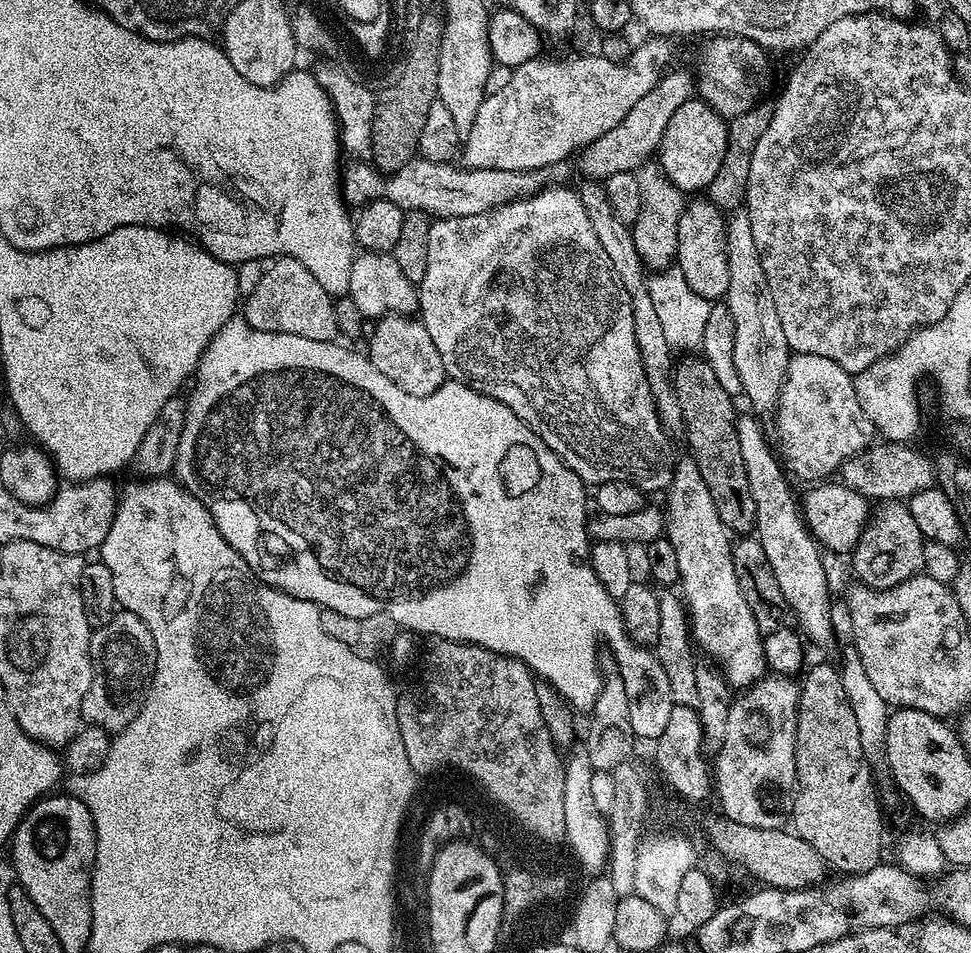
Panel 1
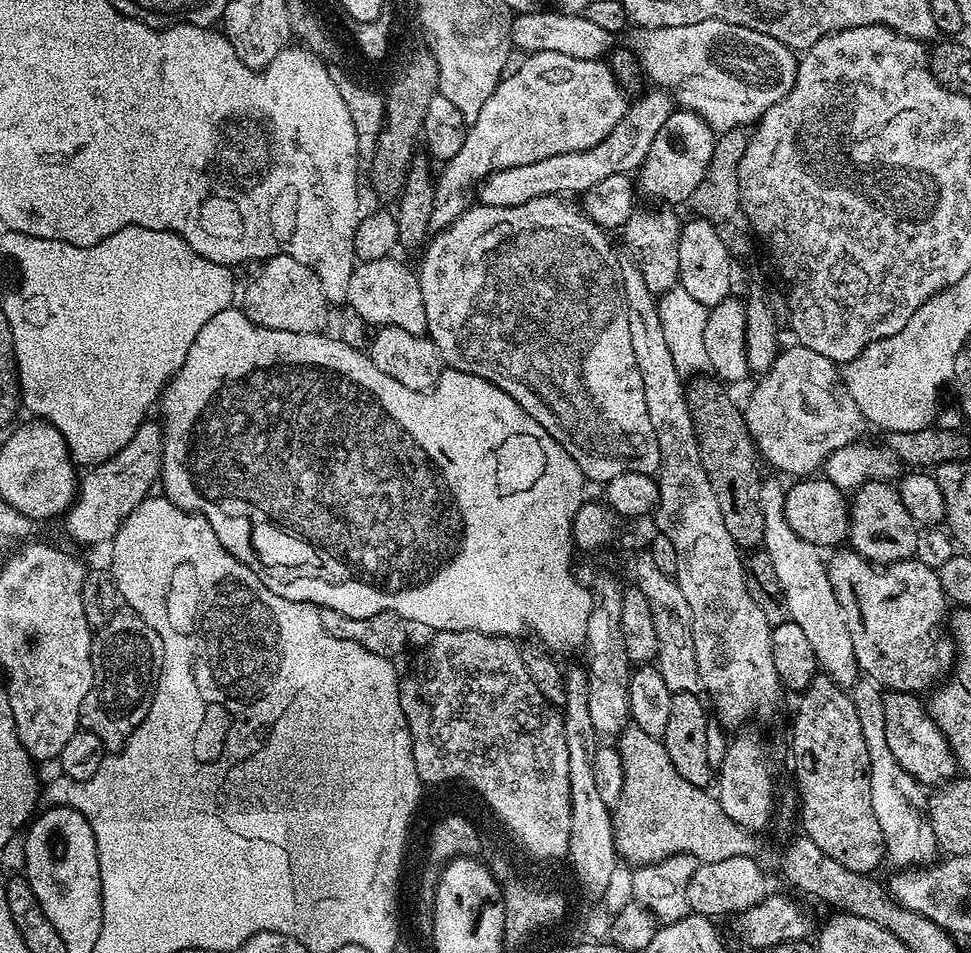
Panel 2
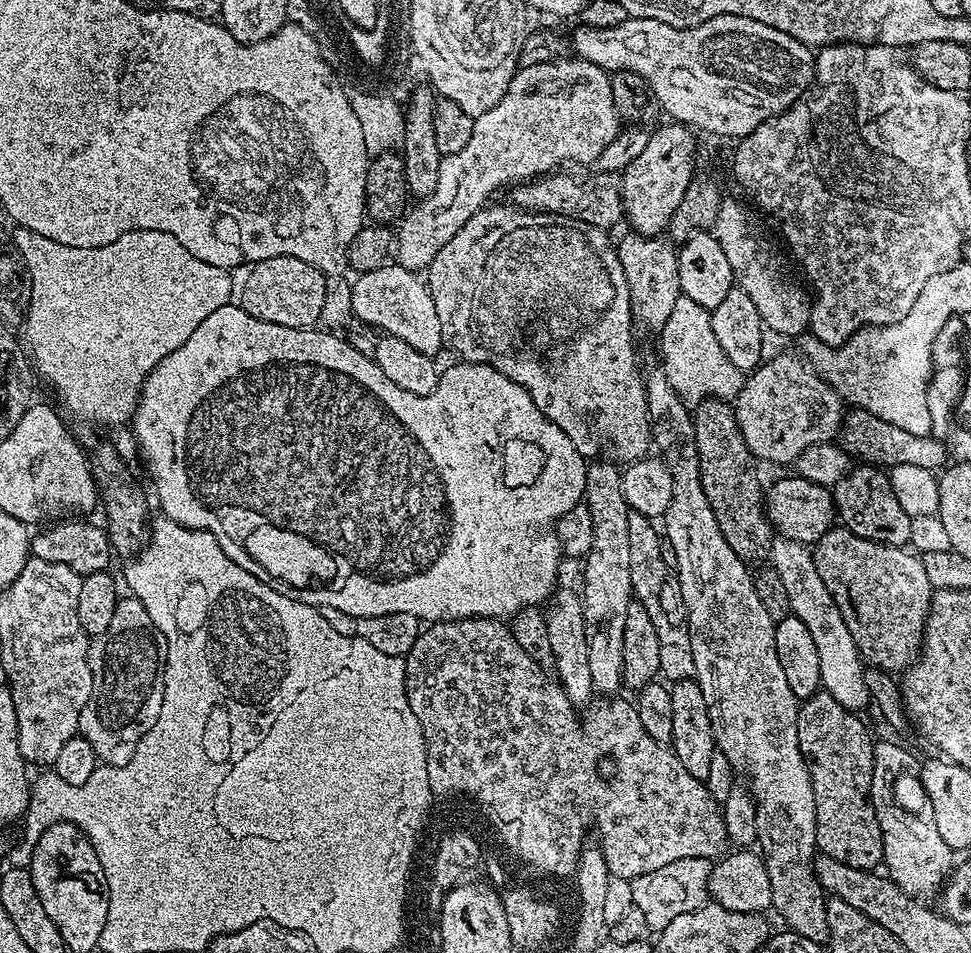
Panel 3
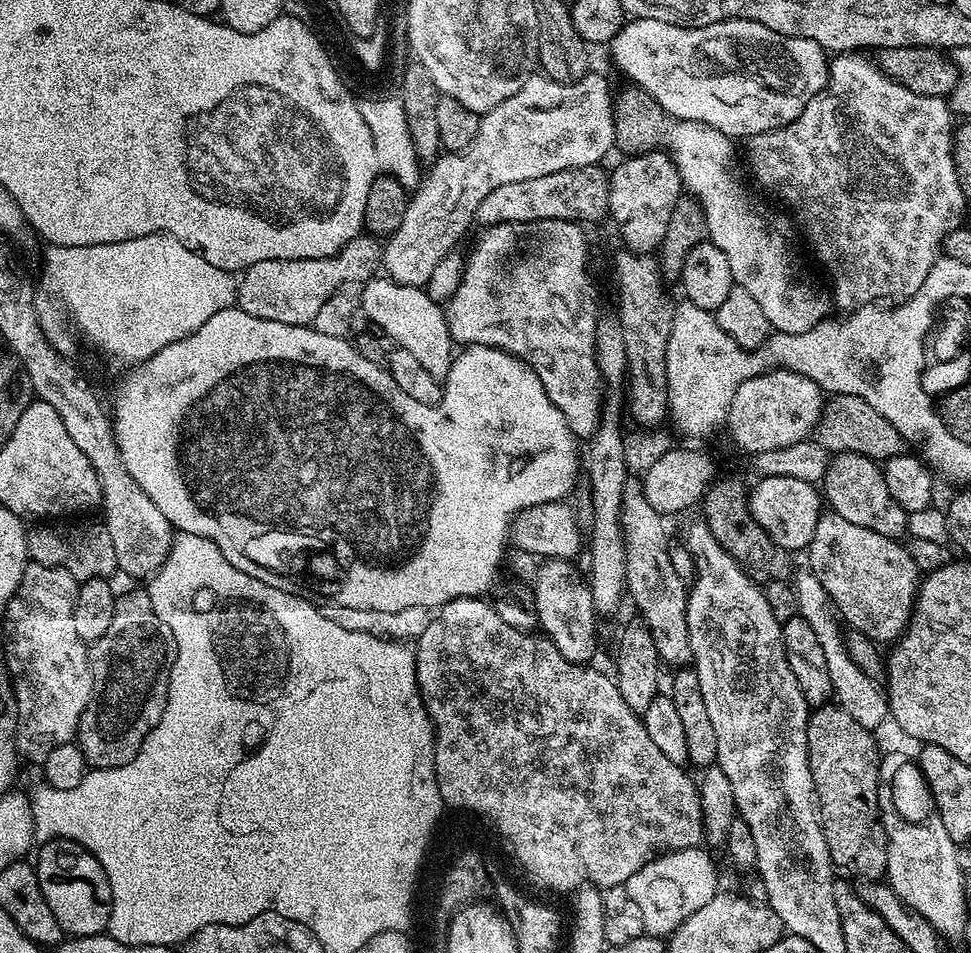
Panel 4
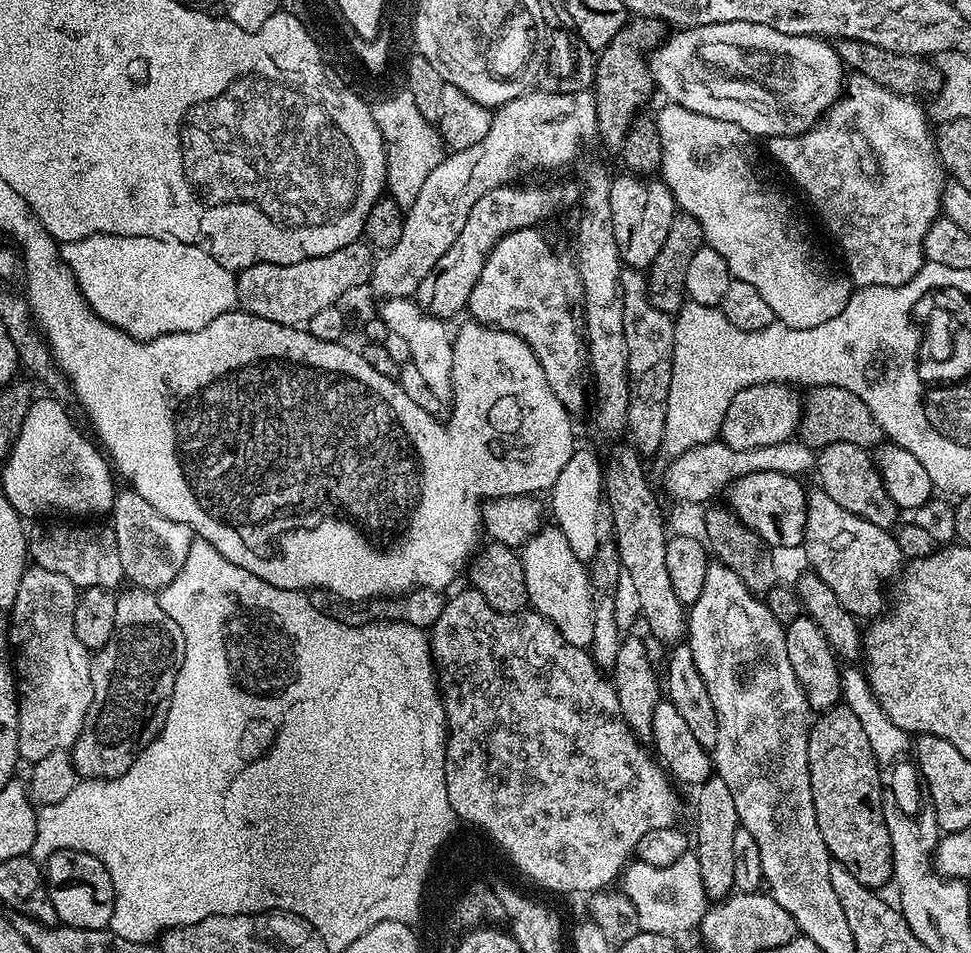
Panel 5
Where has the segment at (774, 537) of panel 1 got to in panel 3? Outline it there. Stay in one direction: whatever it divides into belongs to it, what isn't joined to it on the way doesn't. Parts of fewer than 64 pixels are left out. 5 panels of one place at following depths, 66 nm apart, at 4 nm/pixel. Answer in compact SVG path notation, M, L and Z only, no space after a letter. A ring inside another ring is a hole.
M783 538L773 539L770 568L778 572L786 588L792 607L791 615L802 618L802 623L814 638L814 646L818 649L818 662L822 669L821 689L838 702L842 702L846 710L857 714L863 713L863 708L869 707L870 704L864 677L866 664L850 634L850 626L846 626L830 590L826 590L826 582L822 582L822 577L818 575L818 566L814 566L812 557L812 548L802 542Z

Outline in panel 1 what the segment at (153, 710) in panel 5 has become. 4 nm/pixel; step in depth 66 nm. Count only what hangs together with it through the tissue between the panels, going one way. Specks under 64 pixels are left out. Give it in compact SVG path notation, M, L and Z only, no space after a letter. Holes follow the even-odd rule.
M117 611L106 626L95 629L90 638L92 677L90 690L82 698L81 717L93 728L103 728L109 734L120 732L140 713L152 669L156 667L156 647L144 620L132 612Z

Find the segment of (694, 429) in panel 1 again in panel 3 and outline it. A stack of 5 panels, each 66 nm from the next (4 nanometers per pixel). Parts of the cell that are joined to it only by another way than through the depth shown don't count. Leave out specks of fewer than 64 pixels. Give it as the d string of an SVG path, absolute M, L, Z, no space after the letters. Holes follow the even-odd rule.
M715 398L704 400L695 405L694 419L696 421L696 449L700 459L700 485L704 488L706 498L714 510L714 518L718 518L718 528L722 530L722 538L730 542L730 550L738 554L744 563L755 566L759 560L767 561L772 554L774 529L766 515L766 492L760 489L760 472L756 469L758 460L747 448L746 440L739 430L733 405L727 400Z

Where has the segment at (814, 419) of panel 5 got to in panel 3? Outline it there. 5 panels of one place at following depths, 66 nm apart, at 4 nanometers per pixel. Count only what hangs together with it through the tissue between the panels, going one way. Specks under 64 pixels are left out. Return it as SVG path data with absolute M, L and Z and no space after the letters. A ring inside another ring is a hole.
M859 406L853 407L845 415L838 443L848 451L849 456L881 470L891 470L894 466L923 466L926 470L936 472L943 469L950 460L947 443L943 439L940 441L936 434L910 434L910 430L894 426L894 422L882 422L882 418Z

